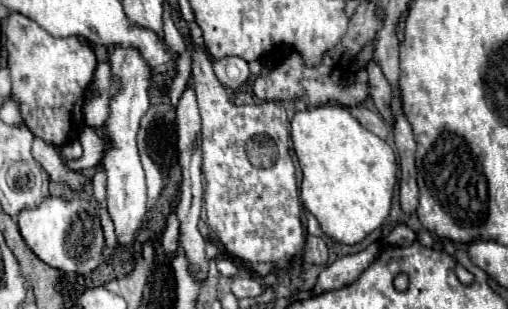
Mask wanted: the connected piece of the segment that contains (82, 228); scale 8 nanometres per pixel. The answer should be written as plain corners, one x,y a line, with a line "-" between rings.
47,196
39,206
21,210
17,214
17,224
31,252
51,268
61,272
91,274
101,262
101,252
105,246
103,230
97,210
83,198
71,196
63,200
59,196

